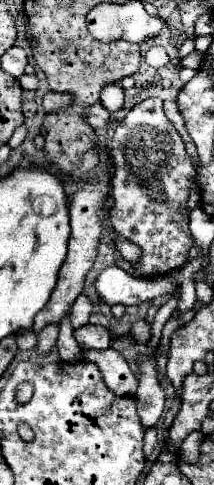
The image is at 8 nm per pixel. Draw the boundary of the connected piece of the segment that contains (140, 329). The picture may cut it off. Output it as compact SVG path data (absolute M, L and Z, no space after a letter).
M136 321L134 323L134 327L132 327L132 335L138 339L138 341L142 341L142 343L148 343L148 339L150 339L150 333L152 333L152 329L150 329L150 323L146 323L146 321Z

